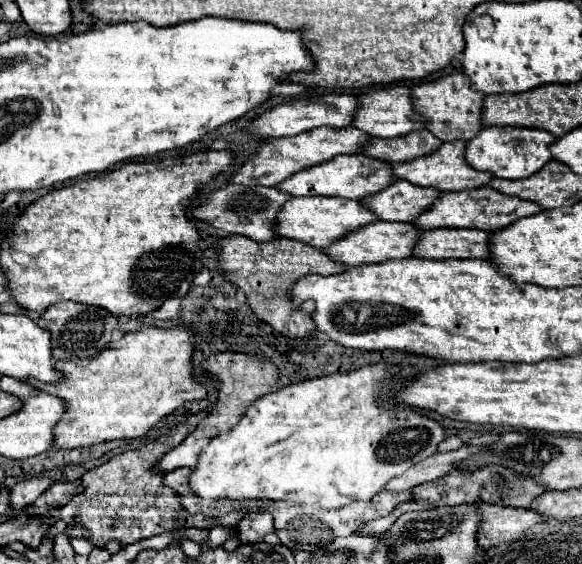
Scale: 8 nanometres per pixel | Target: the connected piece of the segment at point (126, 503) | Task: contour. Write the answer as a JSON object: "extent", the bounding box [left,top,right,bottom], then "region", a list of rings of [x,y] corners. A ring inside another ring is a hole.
{"extent":[51,441,245,547],"region":[[[153,441],[137,451],[125,451],[121,455],[115,455],[105,465],[99,465],[91,471],[87,471],[81,477],[83,491],[75,495],[65,507],[52,509],[51,516],[62,519],[69,525],[79,525],[87,529],[85,539],[93,543],[93,547],[105,547],[109,541],[117,541],[123,547],[137,543],[141,539],[149,539],[161,533],[175,531],[179,527],[199,527],[199,529],[211,529],[213,525],[229,525],[235,527],[237,521],[245,515],[239,511],[227,513],[219,519],[205,519],[203,515],[189,515],[181,503],[179,495],[163,485],[161,473],[149,473],[151,467],[169,451],[171,447]]]}

